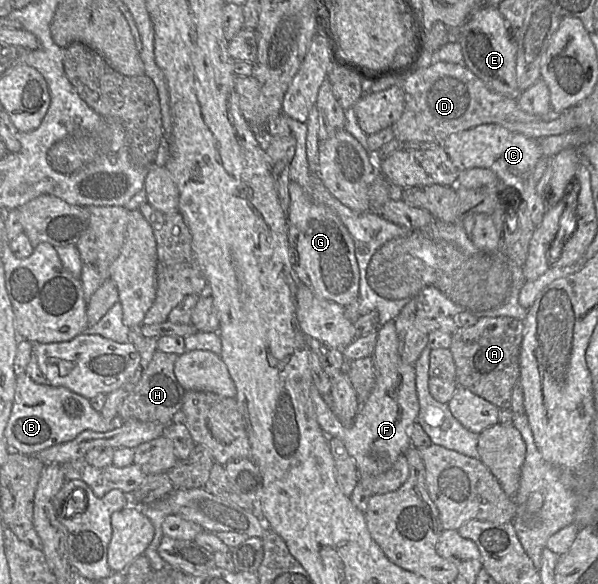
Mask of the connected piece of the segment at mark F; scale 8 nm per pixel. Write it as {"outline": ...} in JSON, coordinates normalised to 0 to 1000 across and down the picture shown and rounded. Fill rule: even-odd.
{"outline":[[[659,548],[632,560],[630,586],[622,606],[627,659],[585,729],[575,729],[567,721],[525,658],[518,664],[518,680],[532,726],[547,747],[569,752],[592,788],[599,807],[599,825],[585,854],[609,880],[620,846],[609,836],[607,818],[625,818],[645,808],[664,784],[677,776],[687,764],[684,735],[697,721],[701,707],[694,627],[671,615],[666,591]]]}

